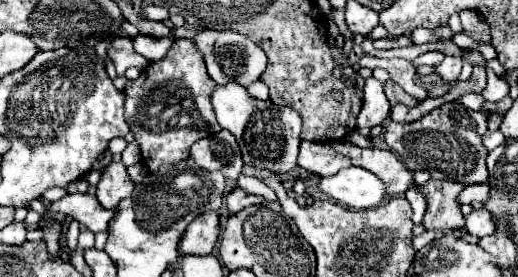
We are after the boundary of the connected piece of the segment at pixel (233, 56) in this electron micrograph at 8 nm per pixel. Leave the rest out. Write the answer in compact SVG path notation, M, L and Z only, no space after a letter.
M205 29L201 33L195 35L193 43L197 45L197 49L205 55L205 65L207 65L207 73L209 77L217 83L217 85L225 85L229 81L235 81L243 87L249 87L251 83L259 81L265 65L267 65L267 57L265 53L245 35L239 35L235 31L213 31L213 29Z

